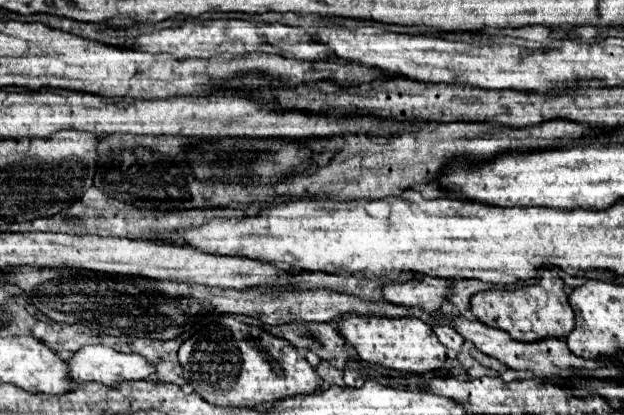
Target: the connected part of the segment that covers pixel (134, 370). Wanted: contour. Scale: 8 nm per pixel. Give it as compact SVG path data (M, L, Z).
M83 346L65 360L69 378L75 382L101 382L113 386L125 380L153 378L155 368L139 354L123 354L109 346Z

